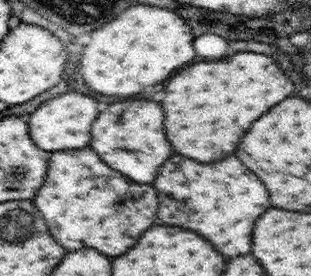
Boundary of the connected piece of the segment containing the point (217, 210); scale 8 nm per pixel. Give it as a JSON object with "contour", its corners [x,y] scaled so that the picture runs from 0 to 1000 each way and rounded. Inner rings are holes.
{"contour":[[[553,562],[521,598],[495,678],[514,714],[508,793],[534,815],[630,837],[720,931],[765,931],[810,909],[817,801],[875,750],[855,670],[842,670],[842,656],[752,562],[669,598]]]}

